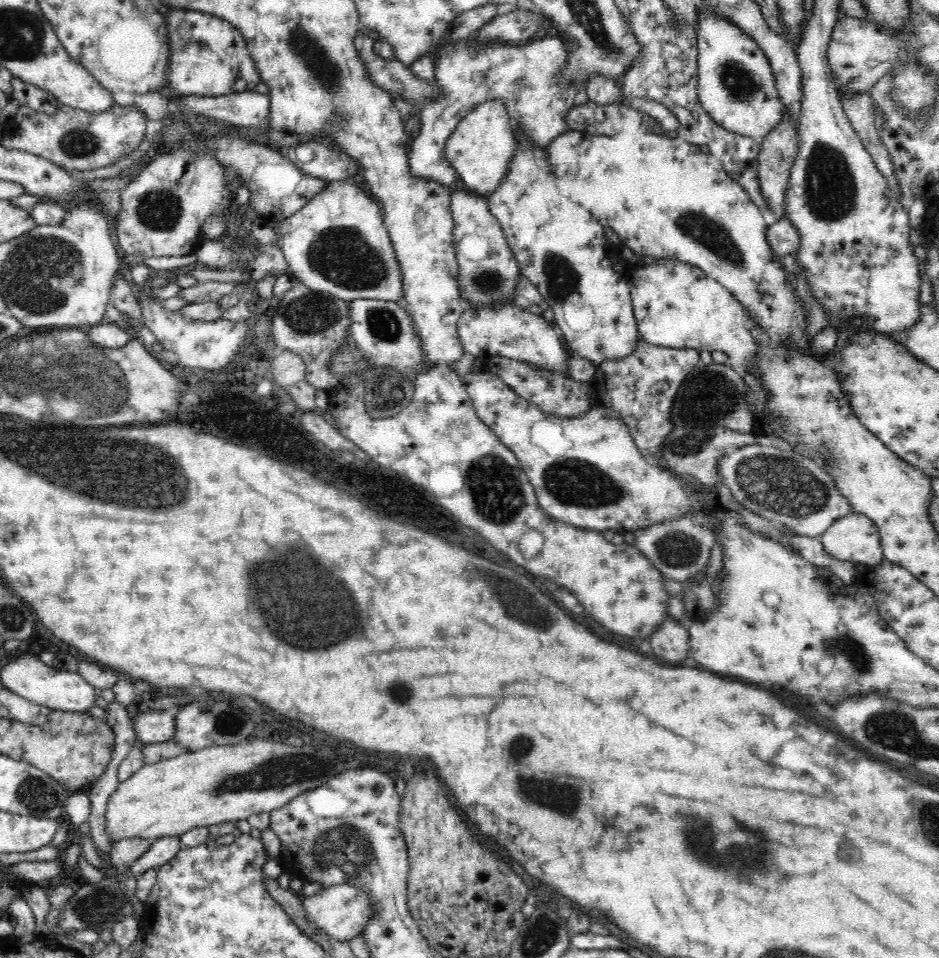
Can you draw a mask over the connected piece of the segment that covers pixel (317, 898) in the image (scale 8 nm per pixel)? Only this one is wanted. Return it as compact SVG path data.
M338 884L332 887L323 887L315 896L302 896L302 907L306 917L314 927L326 932L328 937L336 941L350 941L362 934L368 926L368 921L374 916L372 897L362 887L352 884Z

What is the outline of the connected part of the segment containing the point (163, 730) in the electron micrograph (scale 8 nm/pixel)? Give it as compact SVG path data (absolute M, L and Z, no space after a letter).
M170 708L133 712L131 717L137 740L144 744L170 741L175 735L175 716L176 711Z

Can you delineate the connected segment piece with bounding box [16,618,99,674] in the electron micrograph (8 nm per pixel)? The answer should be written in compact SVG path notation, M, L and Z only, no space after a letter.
M36 618L36 626L34 627L36 632L33 637L30 637L25 645L29 650L20 650L20 647L16 649L16 653L31 652L33 655L38 656L44 664L50 666L50 668L56 668L56 670L78 673L78 664L80 660L86 660L90 664L99 665L99 663L92 658L88 658L86 654L80 652L80 650L74 648L54 638L54 635L50 630L47 632L47 628Z

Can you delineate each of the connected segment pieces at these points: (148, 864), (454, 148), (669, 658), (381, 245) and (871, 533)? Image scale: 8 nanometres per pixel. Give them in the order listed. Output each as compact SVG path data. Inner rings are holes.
M179 836L159 838L150 845L150 848L132 866L134 876L140 876L150 869L157 869L167 864L181 851Z
M486 100L478 104L458 123L446 141L445 157L468 192L486 198L502 185L508 166L518 149L515 130L507 108L499 100Z
M666 616L666 620L660 628L656 628L656 632L652 632L649 639L654 646L652 652L670 664L684 662L686 658L690 658L689 629L671 616Z
M352 180L328 182L328 186L317 192L308 204L281 220L277 233L281 236L281 249L294 279L310 290L327 292L340 300L378 299L402 304L403 276L378 200L370 199L370 193Z
M852 512L836 520L821 539L838 560L874 566L883 559L878 528L863 514Z

